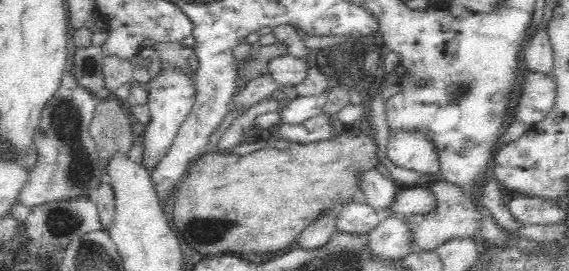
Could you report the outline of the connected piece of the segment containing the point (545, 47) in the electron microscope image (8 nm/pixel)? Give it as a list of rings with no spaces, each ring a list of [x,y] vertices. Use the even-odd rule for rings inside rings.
[[[540,23],[535,32],[527,38],[524,58],[531,71],[543,71],[551,75],[553,53],[547,26]]]

